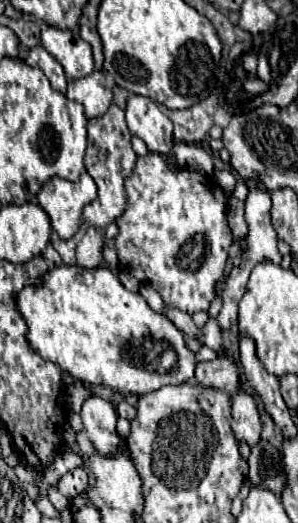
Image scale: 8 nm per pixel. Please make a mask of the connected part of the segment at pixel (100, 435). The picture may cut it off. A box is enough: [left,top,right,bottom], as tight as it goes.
[81,396,123,456]

